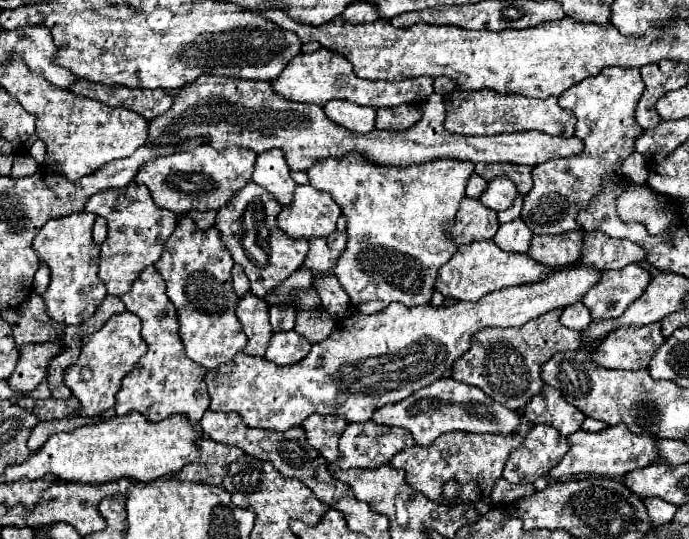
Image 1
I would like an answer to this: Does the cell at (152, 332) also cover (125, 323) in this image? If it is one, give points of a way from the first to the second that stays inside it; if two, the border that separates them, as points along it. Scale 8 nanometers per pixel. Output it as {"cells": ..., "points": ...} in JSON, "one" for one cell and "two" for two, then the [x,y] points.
{"cells":"two","points":[[115,404],[115,395],[119,392],[123,377],[133,371],[137,363],[148,351],[148,343],[141,335],[141,319],[134,313],[126,310]]}

